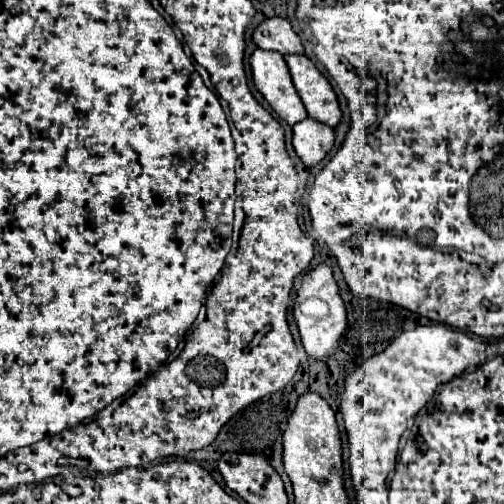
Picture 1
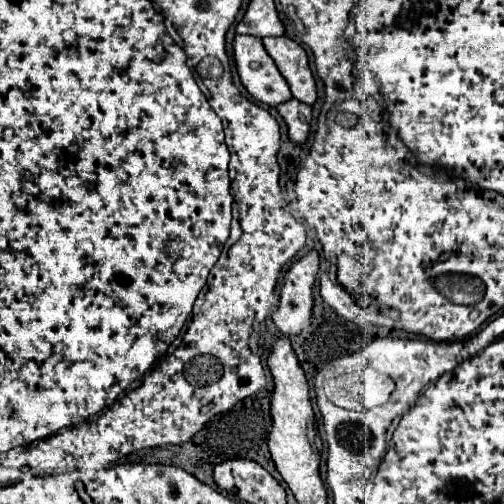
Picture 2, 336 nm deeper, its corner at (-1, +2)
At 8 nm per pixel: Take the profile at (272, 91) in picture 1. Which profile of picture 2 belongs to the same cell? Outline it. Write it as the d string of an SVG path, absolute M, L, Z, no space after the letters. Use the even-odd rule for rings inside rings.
M235 36L233 58L241 84L255 100L277 106L291 98L289 86L265 52L261 38Z

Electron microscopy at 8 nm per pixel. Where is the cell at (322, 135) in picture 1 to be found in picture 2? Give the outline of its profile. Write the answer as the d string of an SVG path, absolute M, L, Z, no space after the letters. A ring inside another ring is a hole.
M291 98L279 106L275 106L277 112L283 116L287 124L289 140L295 144L303 144L309 134L309 122L311 122L311 106Z

